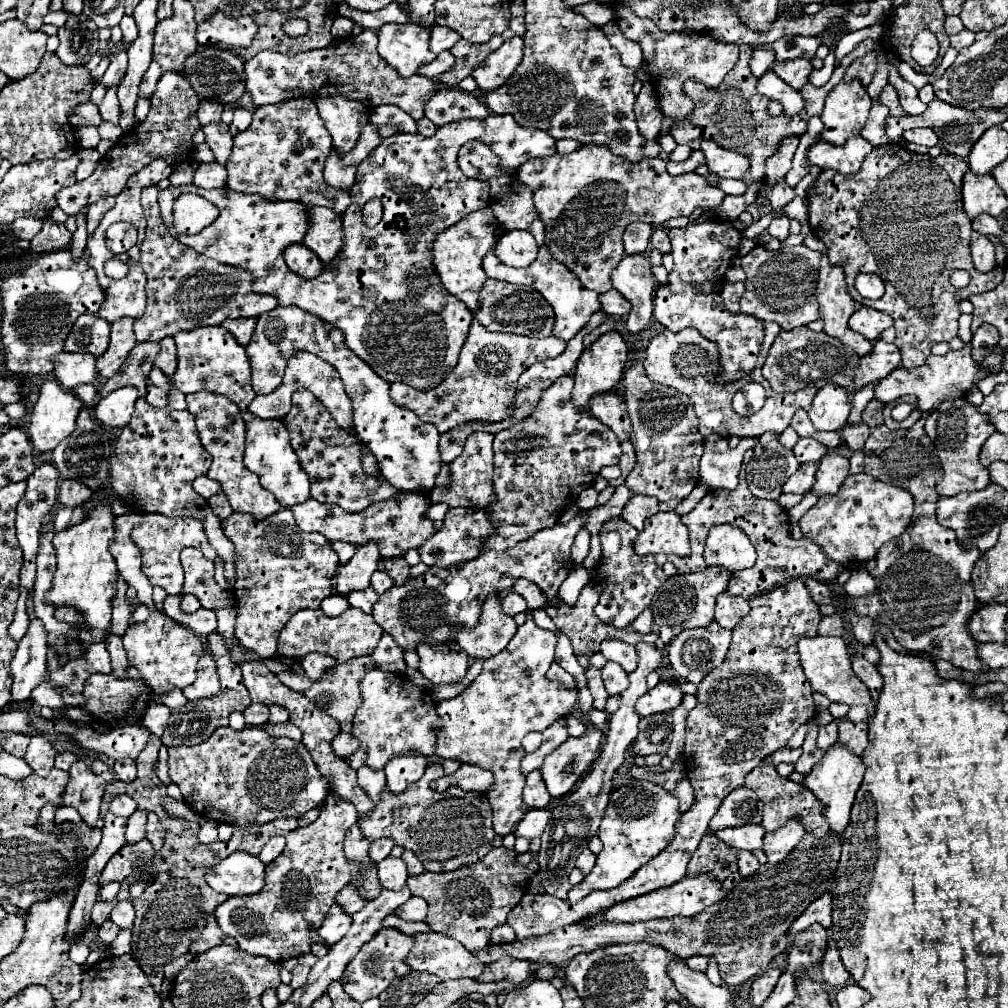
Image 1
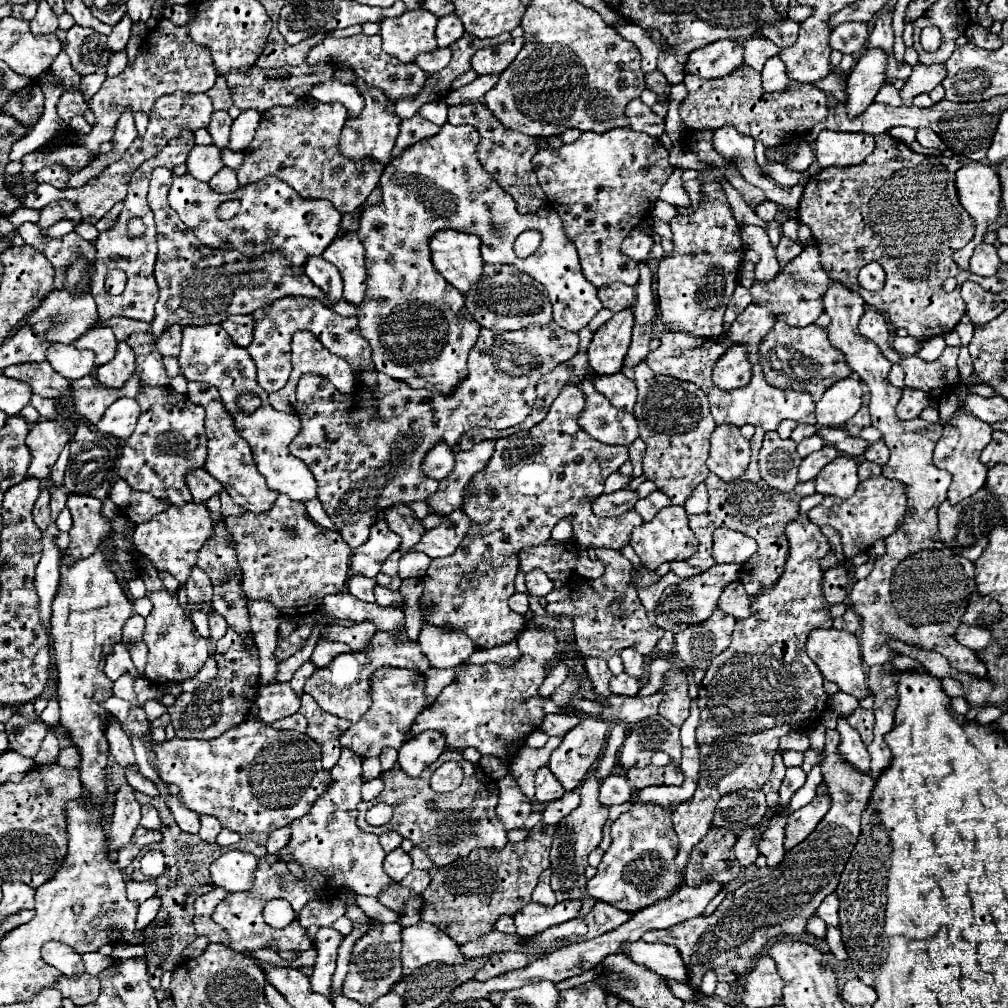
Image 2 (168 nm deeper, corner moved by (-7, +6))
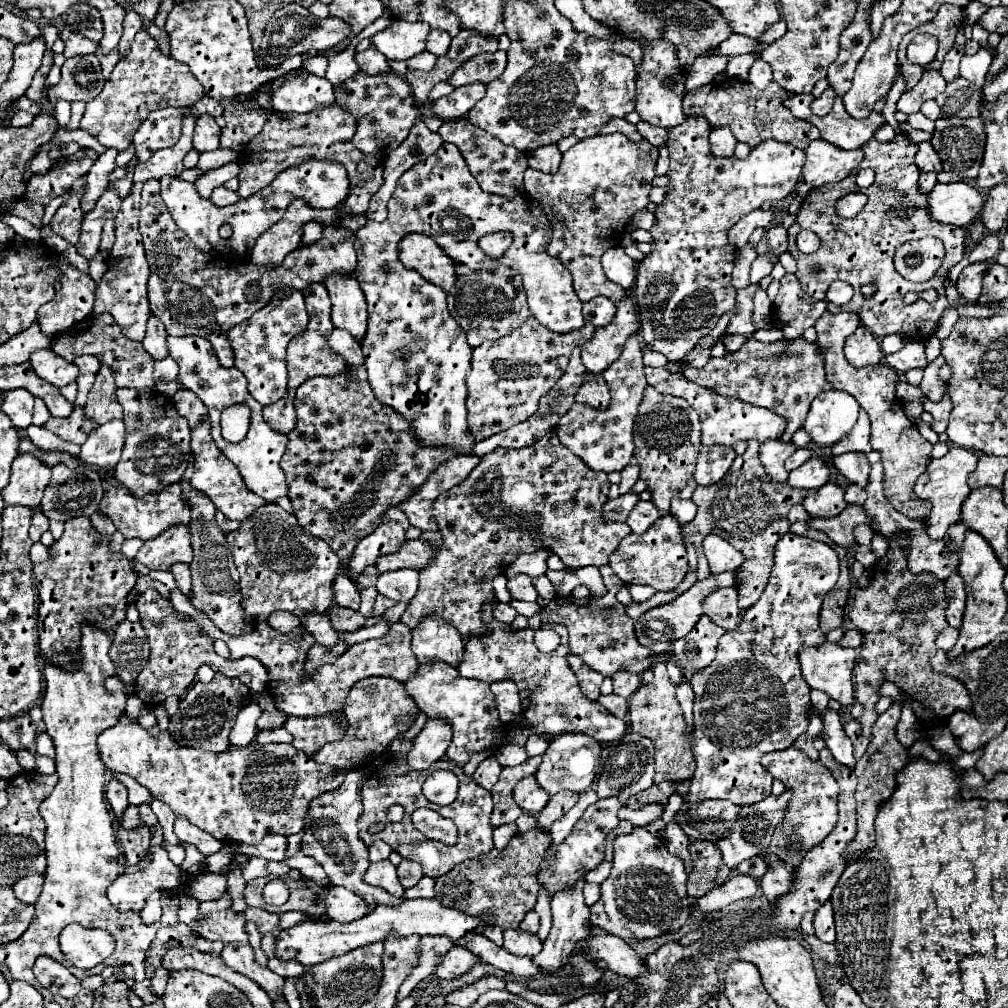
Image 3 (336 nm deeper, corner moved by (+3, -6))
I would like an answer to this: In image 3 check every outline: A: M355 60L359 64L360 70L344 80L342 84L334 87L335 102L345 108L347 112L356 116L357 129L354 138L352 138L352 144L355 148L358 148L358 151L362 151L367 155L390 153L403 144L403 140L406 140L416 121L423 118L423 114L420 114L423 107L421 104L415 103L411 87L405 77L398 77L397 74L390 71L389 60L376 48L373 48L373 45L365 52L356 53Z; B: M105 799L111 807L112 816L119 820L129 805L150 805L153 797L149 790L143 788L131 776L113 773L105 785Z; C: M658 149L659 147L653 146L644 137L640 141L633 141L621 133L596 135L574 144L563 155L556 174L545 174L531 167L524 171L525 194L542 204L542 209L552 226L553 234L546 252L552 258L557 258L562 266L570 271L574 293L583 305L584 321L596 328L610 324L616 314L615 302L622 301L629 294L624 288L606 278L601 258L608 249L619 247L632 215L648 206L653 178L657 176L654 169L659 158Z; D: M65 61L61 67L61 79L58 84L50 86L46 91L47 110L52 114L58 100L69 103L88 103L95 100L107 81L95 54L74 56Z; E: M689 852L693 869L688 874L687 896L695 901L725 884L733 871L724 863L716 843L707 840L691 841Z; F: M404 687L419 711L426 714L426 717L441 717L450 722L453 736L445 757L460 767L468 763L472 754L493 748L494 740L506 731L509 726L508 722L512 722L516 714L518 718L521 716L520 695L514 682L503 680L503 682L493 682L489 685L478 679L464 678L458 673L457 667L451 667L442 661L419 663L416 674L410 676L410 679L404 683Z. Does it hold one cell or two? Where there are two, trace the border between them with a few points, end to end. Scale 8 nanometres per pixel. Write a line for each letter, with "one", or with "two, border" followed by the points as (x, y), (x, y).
A: two, border (360, 70), (362, 69), (371, 74), (389, 71)
B: two, border (111, 776), (115, 777), (125, 787), (127, 792), (126, 799), (129, 804)
C: two, border (614, 303), (608, 297), (597, 295), (582, 304)
D: one
E: one
F: two, border (491, 685), (490, 691), (497, 714), (500, 721), (506, 727)

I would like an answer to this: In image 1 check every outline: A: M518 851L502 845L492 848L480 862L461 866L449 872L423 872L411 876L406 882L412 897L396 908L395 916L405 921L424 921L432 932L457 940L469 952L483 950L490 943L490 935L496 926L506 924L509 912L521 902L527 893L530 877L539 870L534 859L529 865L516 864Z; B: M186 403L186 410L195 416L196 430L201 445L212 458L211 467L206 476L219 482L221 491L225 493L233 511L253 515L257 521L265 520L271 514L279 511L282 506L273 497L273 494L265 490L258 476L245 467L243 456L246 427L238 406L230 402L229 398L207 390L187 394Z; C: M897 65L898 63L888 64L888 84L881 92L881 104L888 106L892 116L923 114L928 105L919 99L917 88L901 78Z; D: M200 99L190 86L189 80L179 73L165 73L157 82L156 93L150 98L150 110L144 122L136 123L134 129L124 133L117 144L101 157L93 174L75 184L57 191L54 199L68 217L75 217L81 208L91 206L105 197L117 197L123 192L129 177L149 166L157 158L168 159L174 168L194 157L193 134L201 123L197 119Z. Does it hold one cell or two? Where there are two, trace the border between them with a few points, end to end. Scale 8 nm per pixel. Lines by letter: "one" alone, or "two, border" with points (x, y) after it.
A: two, border (412, 896), (420, 896), (426, 902), (427, 911), (424, 920)
B: one
C: two, border (888, 84), (896, 91), (901, 107), (906, 114)
D: one

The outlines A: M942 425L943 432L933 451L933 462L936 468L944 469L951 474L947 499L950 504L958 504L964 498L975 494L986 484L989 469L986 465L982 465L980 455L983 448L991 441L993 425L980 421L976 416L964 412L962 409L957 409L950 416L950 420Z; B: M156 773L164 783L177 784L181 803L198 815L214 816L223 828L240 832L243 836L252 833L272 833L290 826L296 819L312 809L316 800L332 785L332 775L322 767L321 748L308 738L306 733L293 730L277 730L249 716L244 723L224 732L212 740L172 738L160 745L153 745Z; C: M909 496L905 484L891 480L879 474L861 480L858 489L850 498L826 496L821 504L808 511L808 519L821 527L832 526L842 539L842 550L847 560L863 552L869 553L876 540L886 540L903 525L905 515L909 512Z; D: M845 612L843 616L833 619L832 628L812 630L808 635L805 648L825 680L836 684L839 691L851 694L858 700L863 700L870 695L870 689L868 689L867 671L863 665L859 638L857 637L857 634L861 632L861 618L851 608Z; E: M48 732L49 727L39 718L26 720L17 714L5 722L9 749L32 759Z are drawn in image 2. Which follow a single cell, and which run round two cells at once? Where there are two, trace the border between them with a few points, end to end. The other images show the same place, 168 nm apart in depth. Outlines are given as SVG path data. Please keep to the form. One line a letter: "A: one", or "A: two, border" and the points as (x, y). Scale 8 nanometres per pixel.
A: one
B: one
C: one
D: two, border (833, 628), (844, 629), (856, 635)
E: one

